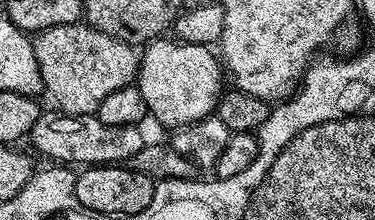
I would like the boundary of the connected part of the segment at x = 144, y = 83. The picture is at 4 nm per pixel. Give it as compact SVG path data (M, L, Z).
M178 39L167 40L150 42L142 50L137 84L148 114L152 118L155 116L167 131L174 131L216 112L216 105L225 89L225 73L220 58L208 46Z

